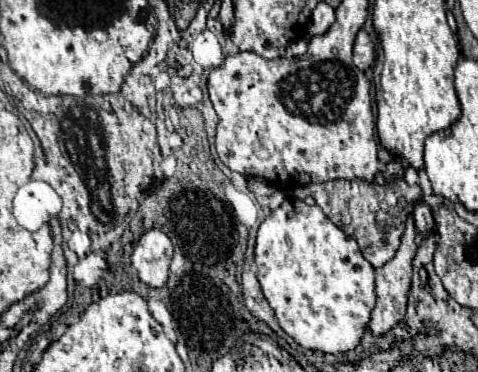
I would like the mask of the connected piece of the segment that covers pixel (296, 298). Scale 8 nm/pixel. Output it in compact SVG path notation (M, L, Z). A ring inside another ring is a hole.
M286 199L276 211L272 211L258 227L256 247L254 247L256 277L262 293L274 315L298 345L314 353L348 353L356 349L370 327L370 311L374 309L374 267L364 259L354 237L346 235L338 225L334 225L318 205L306 205L300 199Z

